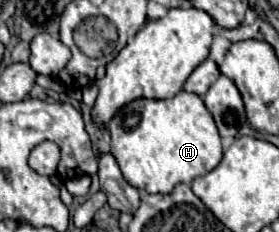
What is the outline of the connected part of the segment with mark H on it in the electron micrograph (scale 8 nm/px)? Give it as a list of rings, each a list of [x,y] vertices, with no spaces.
[[[181,90],[173,98],[137,98],[123,106],[107,124],[113,156],[125,180],[145,192],[169,194],[175,184],[191,184],[221,162],[221,138],[201,96]]]

